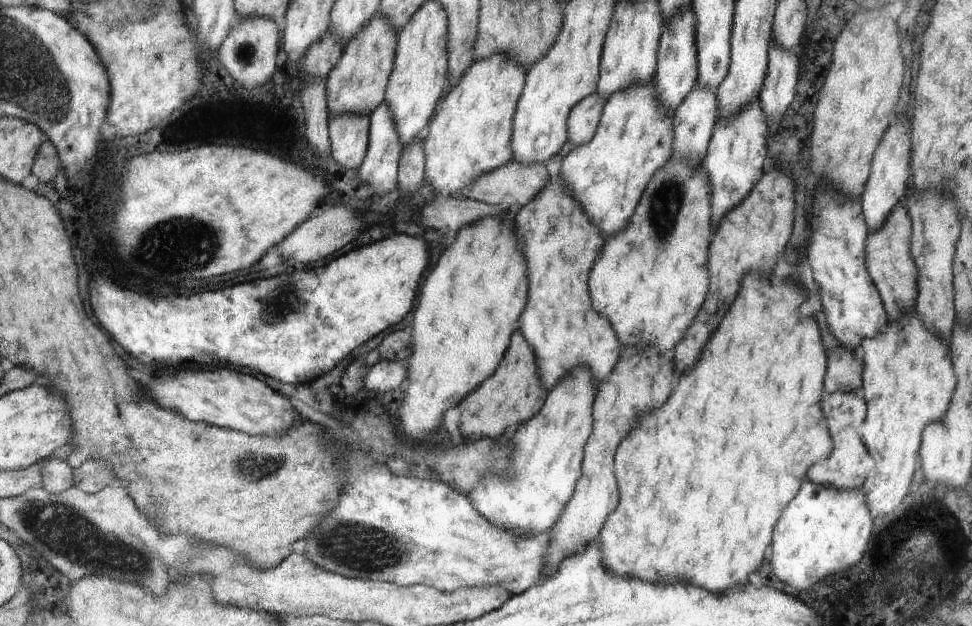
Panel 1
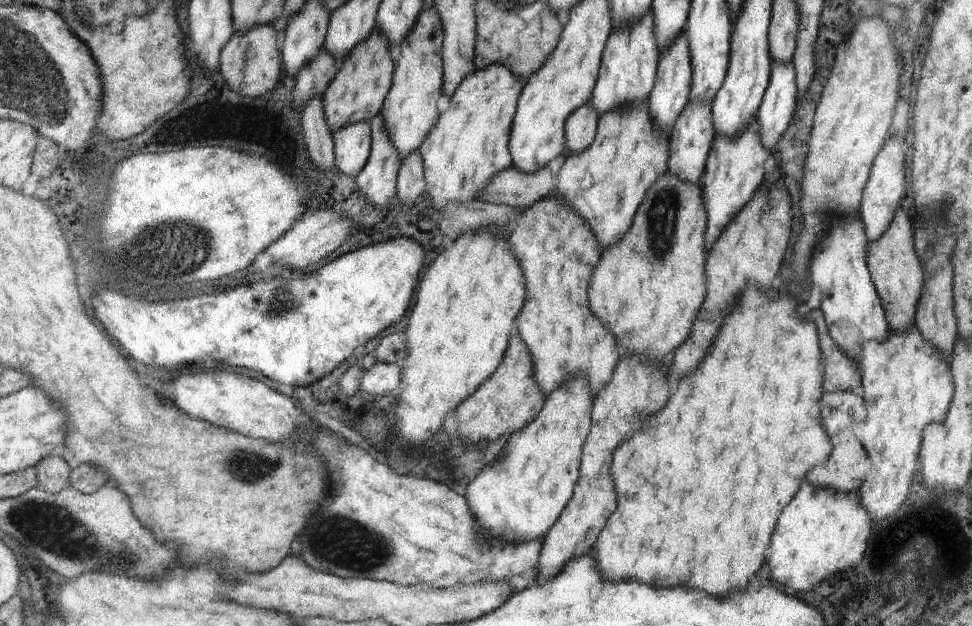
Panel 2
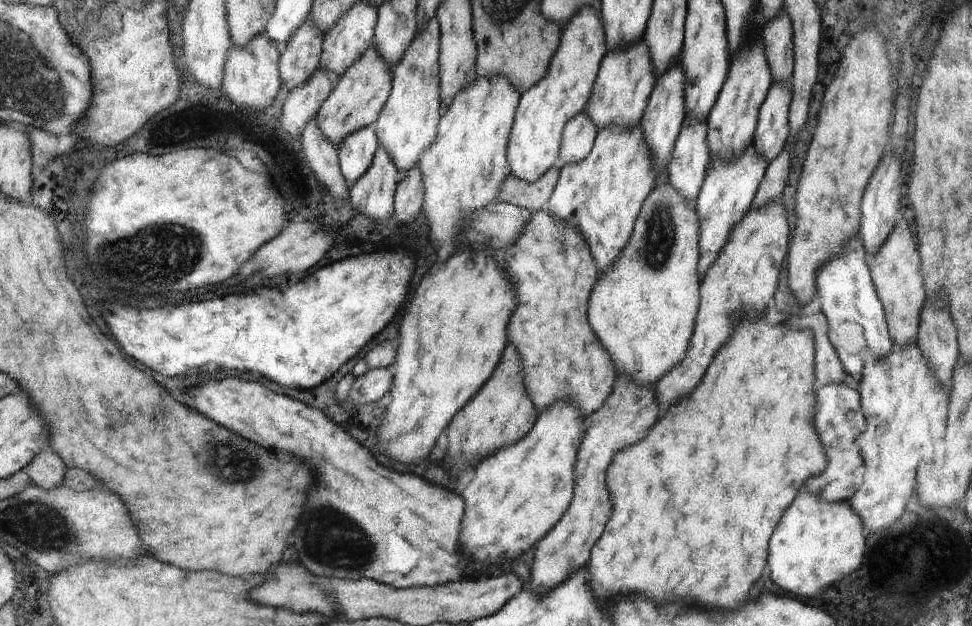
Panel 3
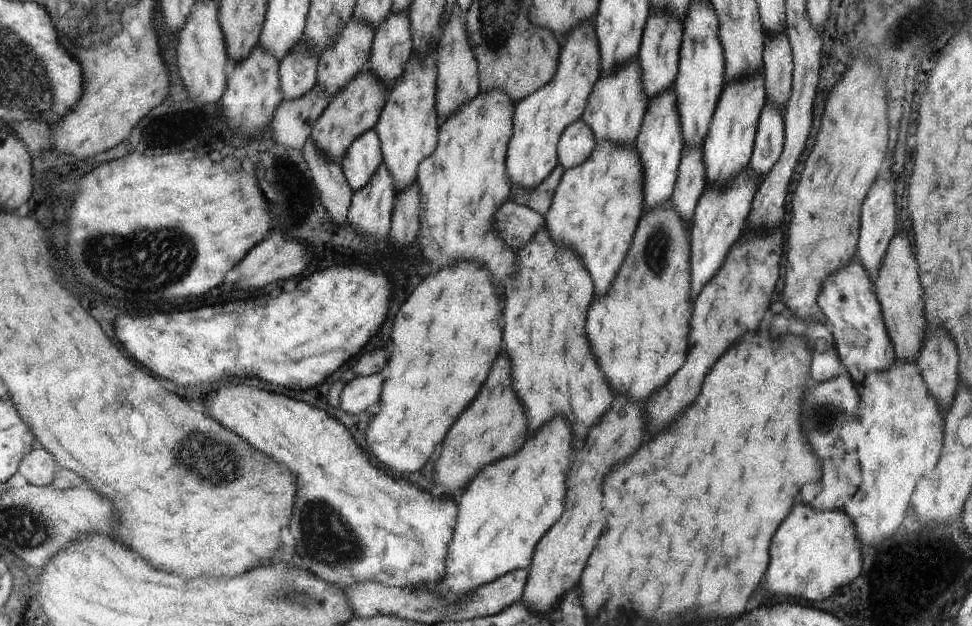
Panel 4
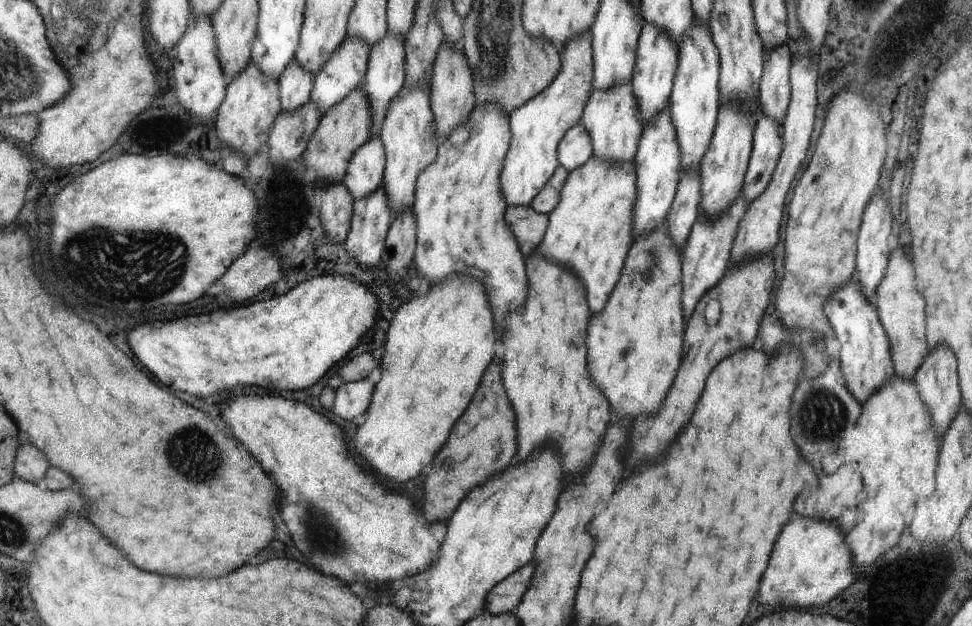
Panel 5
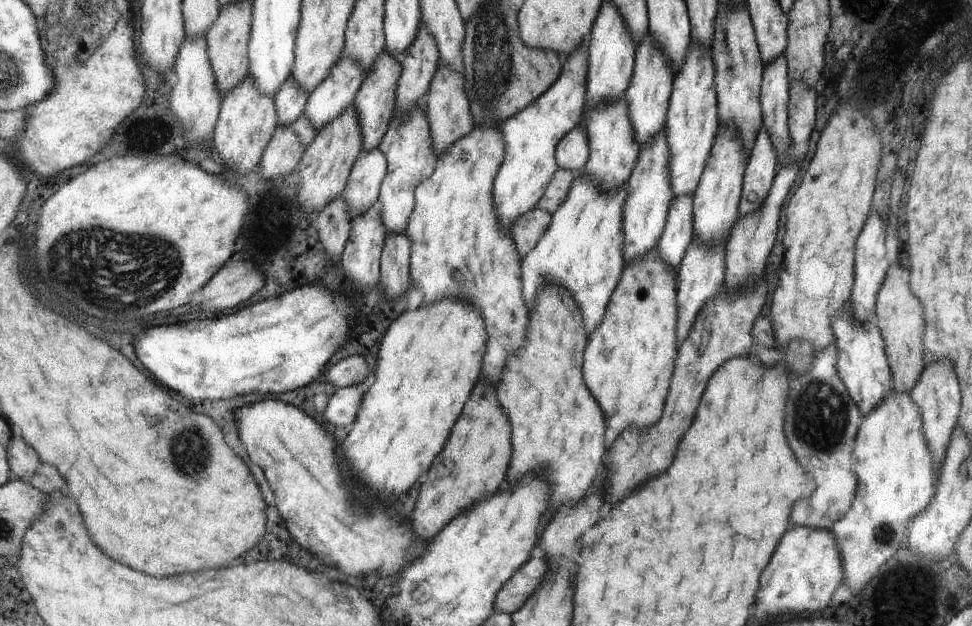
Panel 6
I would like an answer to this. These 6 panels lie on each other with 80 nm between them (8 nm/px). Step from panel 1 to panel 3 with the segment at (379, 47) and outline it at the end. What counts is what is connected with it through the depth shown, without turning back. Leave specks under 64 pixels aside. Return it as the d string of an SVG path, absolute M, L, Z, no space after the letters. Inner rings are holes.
M370 46L353 66L339 76L338 84L330 92L328 98L322 101L318 109L316 120L322 134L331 140L335 147L344 142L346 135L371 126L376 122L381 110L388 102L390 82L393 82L388 63L381 57L381 53L374 46Z

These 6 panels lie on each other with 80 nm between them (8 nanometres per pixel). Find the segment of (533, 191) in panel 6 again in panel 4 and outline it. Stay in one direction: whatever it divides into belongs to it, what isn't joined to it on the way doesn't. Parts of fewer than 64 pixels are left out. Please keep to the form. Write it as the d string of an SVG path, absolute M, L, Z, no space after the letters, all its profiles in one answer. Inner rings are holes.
M593 19L583 20L577 27L566 34L566 44L562 48L562 60L557 60L558 76L546 85L542 90L538 89L532 95L519 100L514 112L513 136L509 142L507 173L510 176L512 188L521 186L525 189L537 187L545 178L552 174L556 167L556 144L558 138L569 124L581 118L588 106L588 97L592 94L596 82L602 75L602 56L599 48L599 40L594 28Z

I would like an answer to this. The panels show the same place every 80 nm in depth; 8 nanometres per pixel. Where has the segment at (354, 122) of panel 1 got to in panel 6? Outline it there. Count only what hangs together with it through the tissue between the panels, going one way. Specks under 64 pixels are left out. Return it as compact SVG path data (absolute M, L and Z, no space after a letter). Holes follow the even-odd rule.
M379 147L361 152L342 191L352 220L374 206L386 173L387 160Z

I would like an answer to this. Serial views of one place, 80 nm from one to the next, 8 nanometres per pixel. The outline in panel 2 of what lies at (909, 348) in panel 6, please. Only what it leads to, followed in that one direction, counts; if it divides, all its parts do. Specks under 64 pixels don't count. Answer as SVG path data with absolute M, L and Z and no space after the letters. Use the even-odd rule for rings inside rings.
M897 208L897 214L888 230L878 239L870 243L870 276L874 276L877 292L884 302L885 315L888 317L890 330L895 331L902 327L914 324L916 305L924 287L924 274L920 268L920 261L914 250L912 240L912 222L908 214Z

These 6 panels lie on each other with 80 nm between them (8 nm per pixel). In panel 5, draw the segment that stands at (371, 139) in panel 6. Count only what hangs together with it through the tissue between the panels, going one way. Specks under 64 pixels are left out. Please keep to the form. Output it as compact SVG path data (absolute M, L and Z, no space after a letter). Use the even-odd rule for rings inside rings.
M387 30L386 36L380 42L374 43L371 54L369 55L368 74L365 75L362 83L362 90L369 97L370 110L373 113L373 128L372 137L379 134L379 128L386 116L386 109L393 98L400 92L400 89L405 86L405 46L404 37Z

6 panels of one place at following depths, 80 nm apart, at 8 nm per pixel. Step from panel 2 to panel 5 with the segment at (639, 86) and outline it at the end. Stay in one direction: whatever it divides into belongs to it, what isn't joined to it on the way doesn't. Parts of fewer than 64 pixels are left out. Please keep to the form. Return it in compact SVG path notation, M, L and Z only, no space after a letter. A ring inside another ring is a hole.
M632 78L606 90L593 91L586 103L581 123L589 132L593 156L611 163L636 162L637 148L644 132L639 104L633 93Z

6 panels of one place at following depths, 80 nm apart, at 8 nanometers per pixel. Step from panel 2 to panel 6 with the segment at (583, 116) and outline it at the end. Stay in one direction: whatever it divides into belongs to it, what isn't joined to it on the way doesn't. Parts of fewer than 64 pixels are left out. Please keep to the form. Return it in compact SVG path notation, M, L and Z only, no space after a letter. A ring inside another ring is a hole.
M582 125L574 127L561 139L556 159L563 169L570 169L577 174L584 172L589 159L589 144L587 132Z

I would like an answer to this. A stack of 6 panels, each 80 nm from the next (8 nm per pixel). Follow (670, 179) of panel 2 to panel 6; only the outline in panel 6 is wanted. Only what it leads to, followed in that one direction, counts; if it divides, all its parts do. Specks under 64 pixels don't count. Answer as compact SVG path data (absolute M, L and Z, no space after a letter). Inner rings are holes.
M650 249L644 256L639 259L631 260L628 266L625 267L624 274L618 283L617 290L613 292L610 299L608 310L605 312L604 319L596 331L592 331L590 338L590 348L586 348L586 380L590 380L590 390L598 400L603 414L608 420L608 424L612 430L616 430L619 434L626 431L628 427L638 427L645 429L652 427L654 423L660 420L660 416L664 414L665 403L668 400L669 388L673 380L674 370L676 368L676 360L678 356L678 272L676 272L665 260L656 249Z

